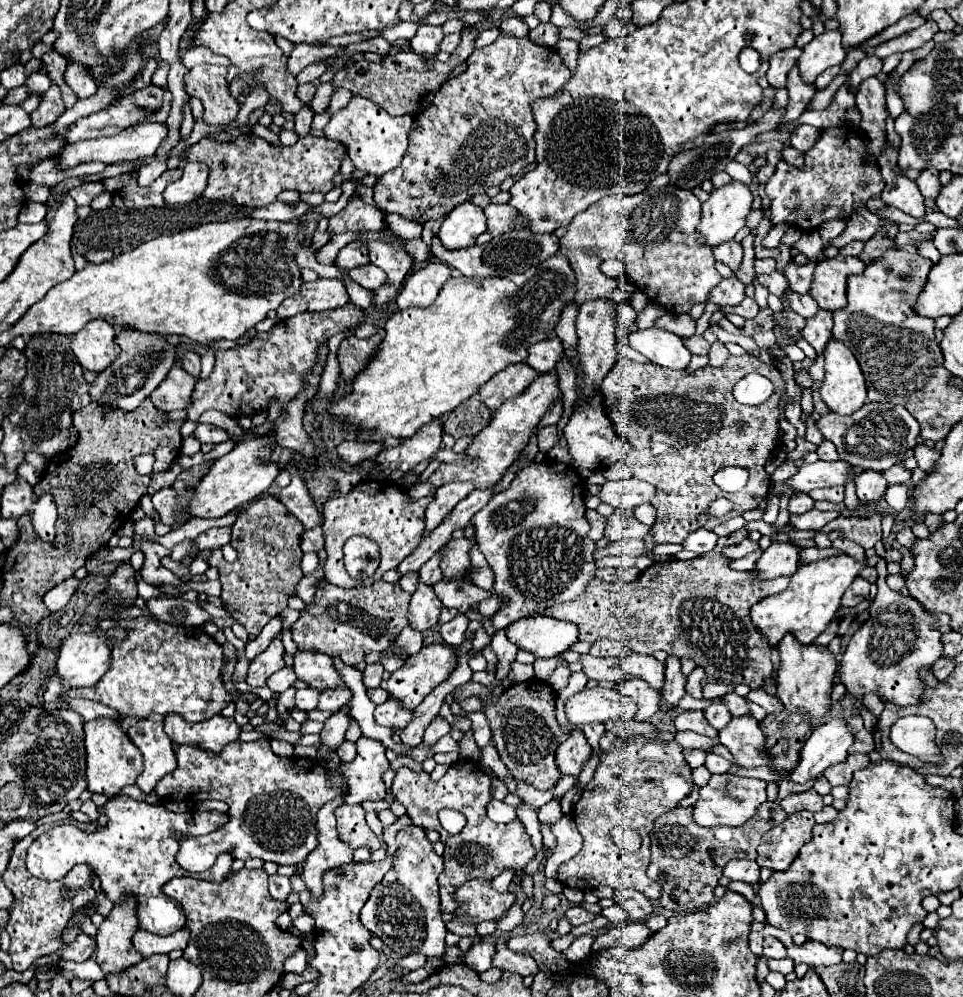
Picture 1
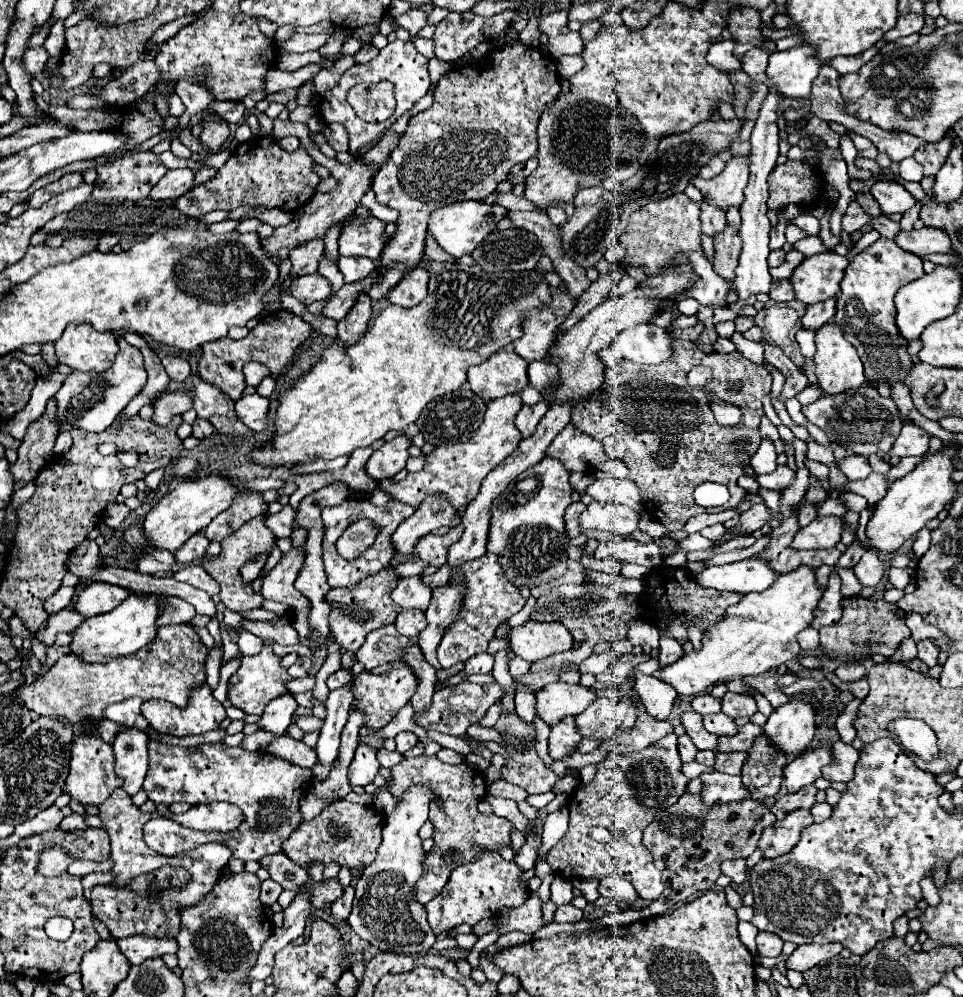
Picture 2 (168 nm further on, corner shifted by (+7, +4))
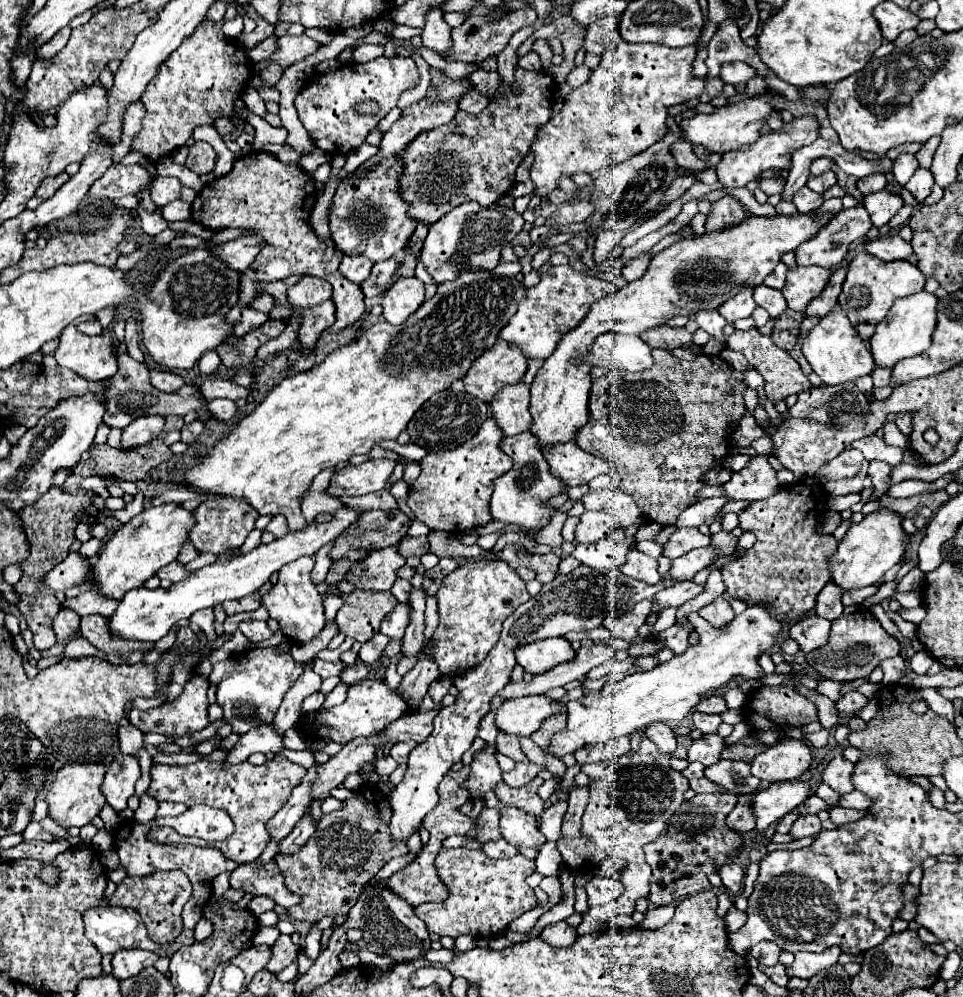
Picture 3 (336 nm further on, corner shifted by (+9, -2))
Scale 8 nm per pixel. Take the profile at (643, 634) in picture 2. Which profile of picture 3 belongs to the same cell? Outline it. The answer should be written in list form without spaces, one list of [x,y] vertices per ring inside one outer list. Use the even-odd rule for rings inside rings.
[[[649,600],[645,602],[639,602],[637,606],[633,606],[631,612],[627,614],[621,614],[621,616],[609,616],[603,624],[609,628],[609,632],[613,636],[619,636],[623,640],[631,640],[631,642],[637,642],[637,628],[645,622],[647,618],[647,612],[649,612]]]

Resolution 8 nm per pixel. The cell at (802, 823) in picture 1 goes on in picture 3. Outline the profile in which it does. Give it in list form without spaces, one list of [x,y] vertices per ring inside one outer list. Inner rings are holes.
[[[799,816],[791,828],[791,836],[795,840],[799,838],[805,838],[805,836],[813,836],[813,834],[819,834],[821,832],[821,820],[819,816]]]

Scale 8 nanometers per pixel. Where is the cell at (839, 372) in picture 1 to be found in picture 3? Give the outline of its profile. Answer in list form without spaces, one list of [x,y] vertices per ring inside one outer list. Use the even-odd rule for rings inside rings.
[[[841,308],[831,310],[825,318],[819,320],[817,326],[809,330],[809,334],[803,340],[803,354],[811,364],[813,372],[817,372],[823,384],[829,386],[837,382],[857,380],[873,372],[873,356],[869,352],[869,346],[857,336],[857,330],[853,330],[847,314]]]

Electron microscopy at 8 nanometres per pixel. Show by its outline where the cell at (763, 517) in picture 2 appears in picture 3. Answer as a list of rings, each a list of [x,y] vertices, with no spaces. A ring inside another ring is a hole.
[[[697,548],[681,558],[675,558],[671,562],[671,568],[667,572],[667,576],[663,580],[671,580],[671,582],[685,582],[691,580],[699,570],[703,570],[711,560],[713,560],[713,548]]]

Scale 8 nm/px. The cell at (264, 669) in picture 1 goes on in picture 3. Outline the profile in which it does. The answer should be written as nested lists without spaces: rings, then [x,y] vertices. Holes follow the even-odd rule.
[[[257,646],[213,664],[209,682],[217,686],[217,704],[223,708],[223,718],[227,724],[231,724],[233,734],[245,734],[251,728],[261,726],[261,722],[273,722],[285,692],[295,684],[303,670],[305,664],[295,662],[289,652],[279,652],[277,646]]]

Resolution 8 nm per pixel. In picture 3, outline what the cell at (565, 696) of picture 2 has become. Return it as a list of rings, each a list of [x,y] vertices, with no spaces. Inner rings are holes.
[[[547,696],[511,698],[495,710],[495,728],[505,734],[531,736],[545,718],[559,712],[561,708],[555,704],[555,700]]]

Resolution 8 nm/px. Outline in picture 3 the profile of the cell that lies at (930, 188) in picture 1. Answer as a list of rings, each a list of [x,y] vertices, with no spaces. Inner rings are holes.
[[[899,154],[895,158],[895,166],[893,166],[893,174],[895,174],[895,180],[903,186],[909,182],[909,178],[915,174],[917,170],[917,158],[913,154]]]

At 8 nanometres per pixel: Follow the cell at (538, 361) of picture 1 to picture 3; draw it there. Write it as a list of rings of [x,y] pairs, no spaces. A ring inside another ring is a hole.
[[[567,264],[549,266],[547,270],[541,272],[541,282],[533,288],[527,288],[527,296],[521,300],[521,306],[517,306],[517,312],[513,314],[513,318],[507,322],[499,336],[507,342],[517,344],[527,358],[545,360],[553,354],[563,334],[579,326],[579,322],[589,312],[591,304],[613,294],[615,290],[617,290],[615,284],[575,272]]]

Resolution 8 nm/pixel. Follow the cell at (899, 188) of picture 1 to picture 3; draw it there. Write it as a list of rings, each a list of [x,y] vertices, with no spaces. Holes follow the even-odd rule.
[[[881,190],[881,192],[875,192],[871,196],[865,196],[863,206],[869,212],[873,226],[881,228],[897,214],[897,210],[903,206],[903,200],[895,194],[889,194],[887,190]]]

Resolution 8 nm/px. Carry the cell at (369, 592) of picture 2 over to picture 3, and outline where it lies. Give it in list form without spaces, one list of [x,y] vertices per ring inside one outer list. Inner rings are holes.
[[[353,590],[343,608],[337,612],[339,630],[357,642],[367,642],[379,632],[381,620],[395,610],[399,602],[391,592],[367,592]]]

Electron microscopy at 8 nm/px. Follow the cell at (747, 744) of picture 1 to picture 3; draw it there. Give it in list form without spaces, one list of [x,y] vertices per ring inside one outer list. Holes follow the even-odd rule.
[[[693,712],[693,722],[695,728],[699,728],[705,734],[715,734],[719,724],[721,724],[721,716],[719,714],[703,714],[703,712]]]

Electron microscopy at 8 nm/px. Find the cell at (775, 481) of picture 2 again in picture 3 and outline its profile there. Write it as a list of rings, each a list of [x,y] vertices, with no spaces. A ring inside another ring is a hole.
[[[755,454],[741,472],[735,472],[731,480],[723,484],[723,496],[729,500],[749,500],[749,502],[763,500],[763,498],[773,496],[777,490],[779,490],[779,484],[775,478],[775,470],[769,466],[765,454]]]

